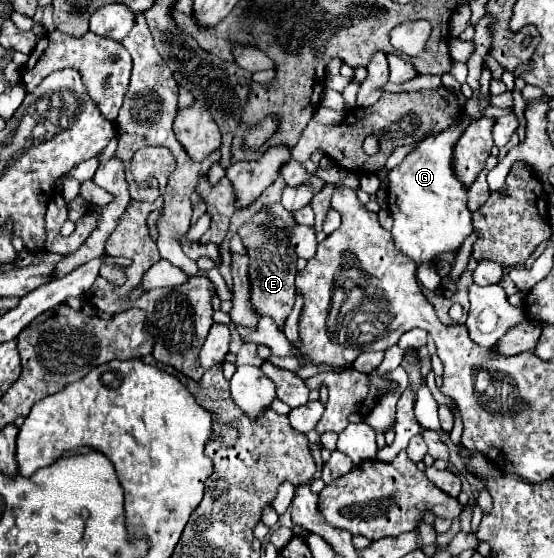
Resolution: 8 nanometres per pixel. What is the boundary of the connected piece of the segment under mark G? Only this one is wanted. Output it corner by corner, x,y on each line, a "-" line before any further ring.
468,114
460,116
462,122
456,122
456,126
450,126
448,130
442,130
436,136
424,138
414,152
410,152
396,168
390,170
390,190
388,190
388,206
394,216
394,226
392,226
392,236
396,248
412,258
416,264
422,262
432,262
438,254
444,252
458,252
464,244
464,240
474,232
470,214
468,214
468,188
462,186
462,182
456,178
452,172
452,154
456,148
456,142
464,128
472,122

